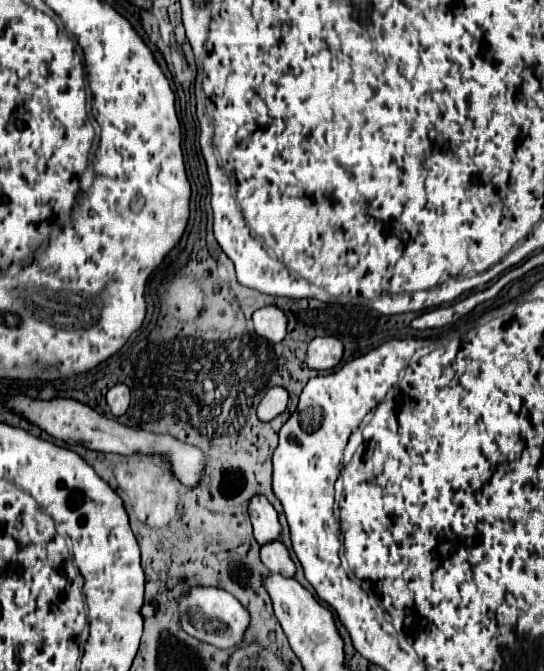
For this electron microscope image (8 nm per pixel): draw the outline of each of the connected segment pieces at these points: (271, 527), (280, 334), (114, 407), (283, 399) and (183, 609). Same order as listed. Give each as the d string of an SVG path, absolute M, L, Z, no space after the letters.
M254 495L254 499L250 499L248 513L254 525L254 537L260 545L278 539L280 535L278 515L276 515L276 509L270 505L270 501L264 495Z
M274 305L254 311L252 323L254 323L256 333L262 335L264 339L272 341L272 343L278 343L278 341L282 341L286 337L286 317Z
M124 383L114 385L114 387L108 391L106 401L108 401L110 411L112 411L116 417L124 415L126 409L128 409L128 405L130 405L130 389L128 389L128 385L124 385Z
M272 387L258 405L258 419L260 421L272 421L276 415L280 415L288 405L288 393L282 387Z
M190 587L190 591L180 595L178 611L180 611L182 629L188 635L192 635L204 643L216 645L220 649L236 647L242 639L242 631L250 623L250 617L246 613L246 609L240 605L240 601L218 587Z

